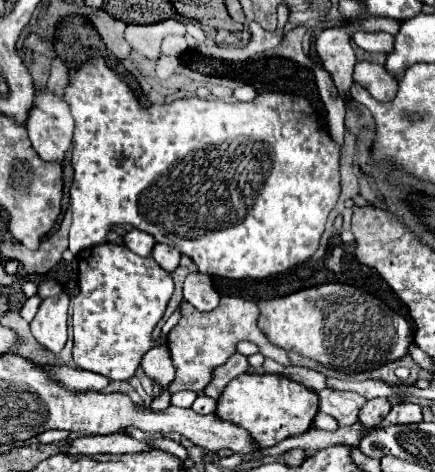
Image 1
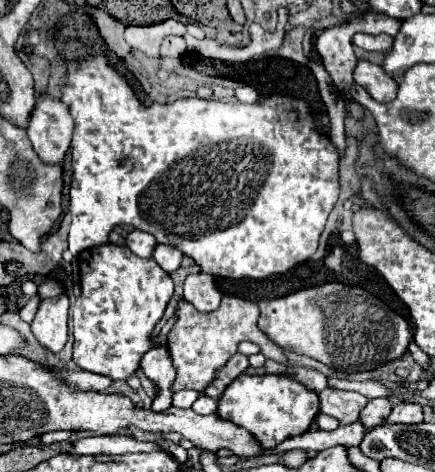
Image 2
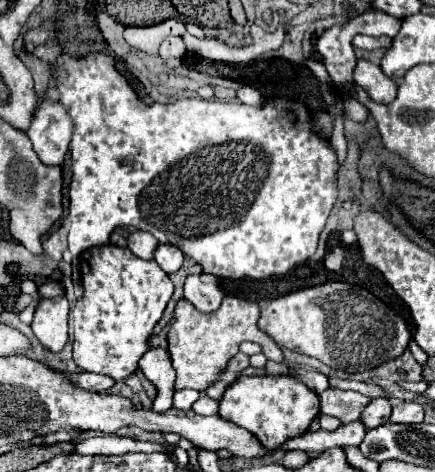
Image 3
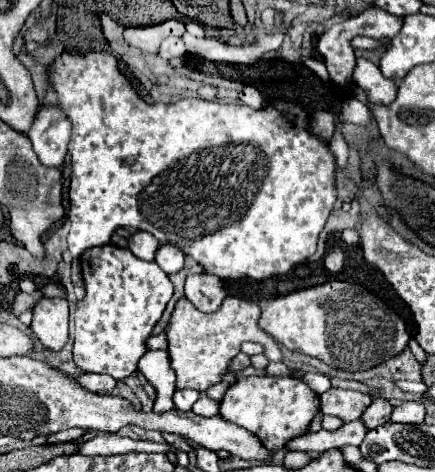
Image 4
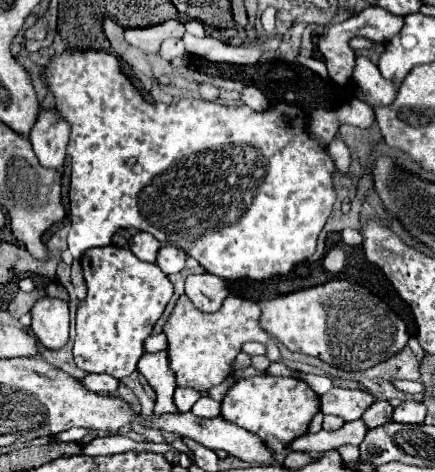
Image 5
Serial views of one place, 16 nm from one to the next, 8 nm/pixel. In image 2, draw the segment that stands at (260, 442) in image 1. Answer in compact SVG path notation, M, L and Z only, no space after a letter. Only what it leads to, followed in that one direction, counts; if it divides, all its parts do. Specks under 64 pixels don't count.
M242 374L232 380L220 396L216 414L228 422L244 426L262 448L274 448L282 440L304 434L310 428L310 422L318 414L318 394L288 376Z

